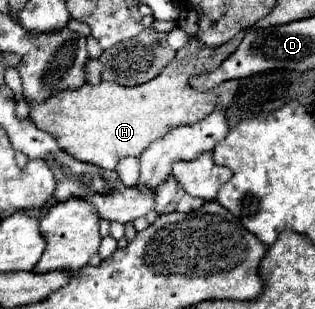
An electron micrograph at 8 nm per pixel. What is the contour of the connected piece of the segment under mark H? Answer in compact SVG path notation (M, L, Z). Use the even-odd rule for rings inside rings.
M239 32L239 36L233 36L219 48L205 48L197 40L187 42L185 48L177 50L175 60L155 80L149 80L143 86L125 88L115 82L103 80L97 86L83 84L81 88L61 90L57 94L51 94L43 102L29 98L23 100L29 106L29 118L33 120L33 124L39 130L51 134L63 152L67 152L75 160L113 170L119 158L139 156L147 148L147 144L151 144L151 140L157 140L171 128L195 124L209 116L215 106L229 106L239 82L223 82L209 92L197 92L189 86L189 76L217 68L231 52L235 52L241 38L243 32Z

